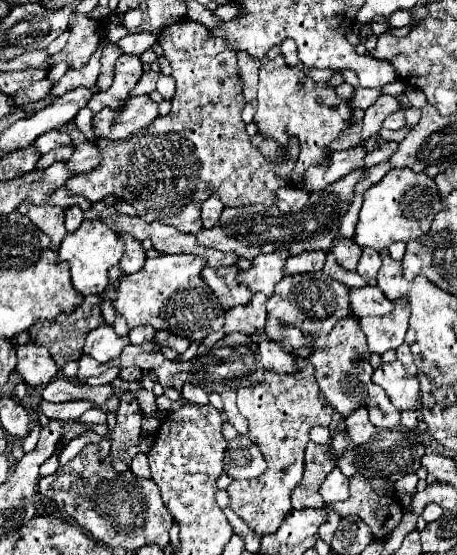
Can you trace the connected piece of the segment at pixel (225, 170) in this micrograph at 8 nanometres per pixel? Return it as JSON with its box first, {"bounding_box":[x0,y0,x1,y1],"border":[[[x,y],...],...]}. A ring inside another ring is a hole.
{"bounding_box":[67,19,291,235],"border":[[[189,19],[163,29],[159,45],[165,51],[165,59],[171,63],[171,77],[177,83],[171,111],[165,117],[155,119],[155,123],[147,125],[143,131],[123,139],[123,143],[99,139],[97,147],[103,155],[103,163],[95,171],[67,179],[67,195],[85,197],[91,203],[105,199],[107,195],[117,195],[129,201],[137,209],[137,215],[147,223],[161,221],[165,225],[173,225],[181,233],[193,235],[201,229],[201,205],[211,193],[217,193],[225,207],[243,207],[253,203],[261,203],[265,207],[275,205],[275,189],[287,185],[287,175],[291,173],[291,155],[287,155],[287,163],[279,163],[279,167],[271,167],[271,163],[257,157],[257,147],[251,145],[241,119],[245,99],[241,93],[241,79],[237,75],[237,55],[227,51],[223,39],[211,39],[205,25]]]}

